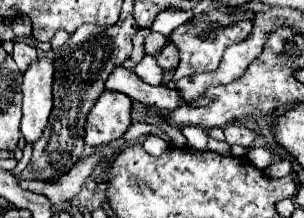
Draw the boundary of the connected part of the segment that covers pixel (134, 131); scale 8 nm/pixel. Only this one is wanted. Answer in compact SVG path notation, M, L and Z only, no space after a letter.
M134 122L127 132L122 136L126 140L126 142L136 141L143 135L149 135L151 133L154 133L155 135L161 137L165 141L169 141L169 137L166 133L161 131L161 129L145 124L140 122Z

